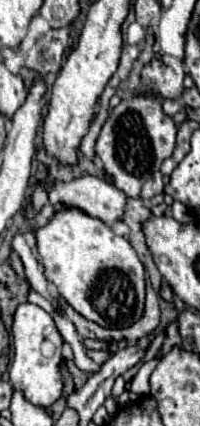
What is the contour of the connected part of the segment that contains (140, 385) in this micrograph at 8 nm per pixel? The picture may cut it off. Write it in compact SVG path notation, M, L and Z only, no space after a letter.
M148 360L148 362L144 362L144 364L142 364L142 368L138 370L138 374L136 374L136 376L134 376L134 380L132 380L132 386L130 386L130 390L132 390L132 392L136 392L136 394L138 394L138 396L142 396L142 398L150 392L148 378L150 378L152 370L156 368L156 364L158 364L158 360Z

